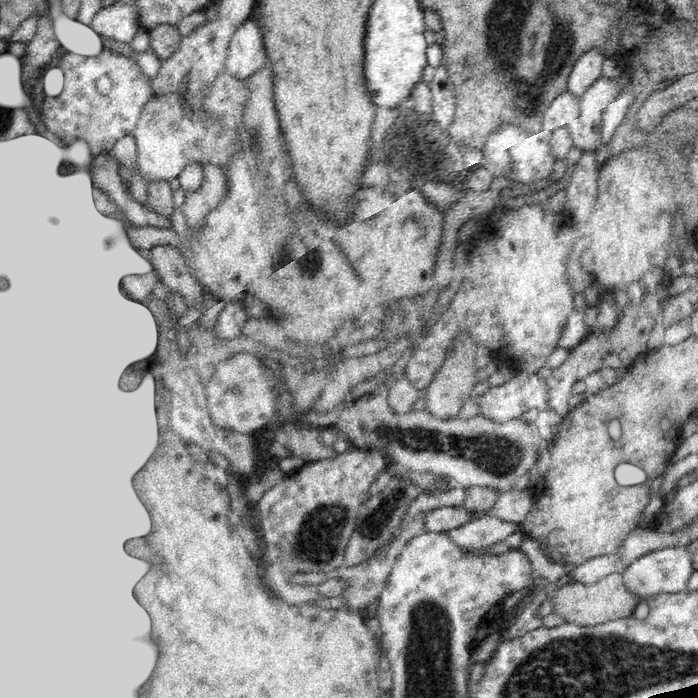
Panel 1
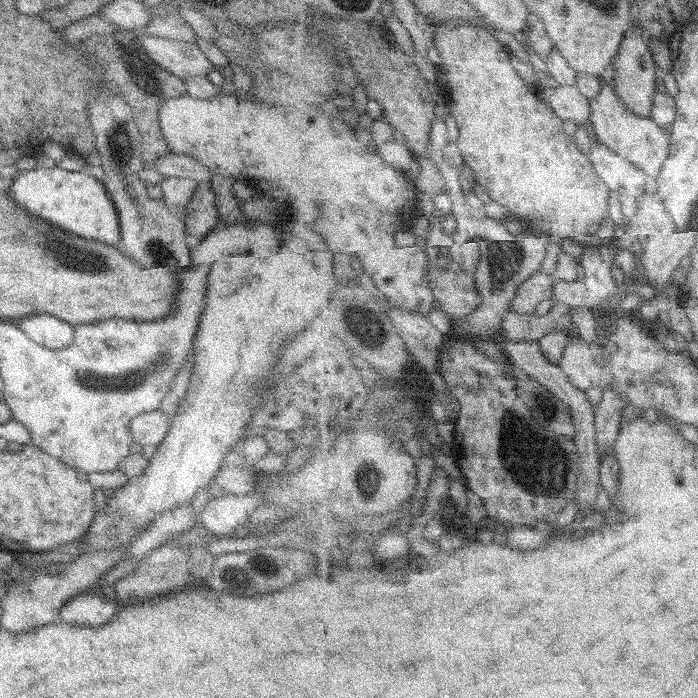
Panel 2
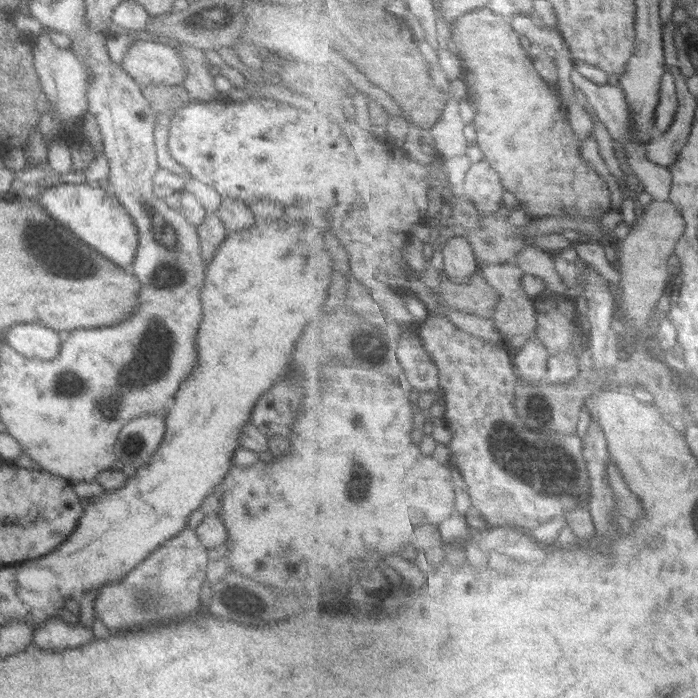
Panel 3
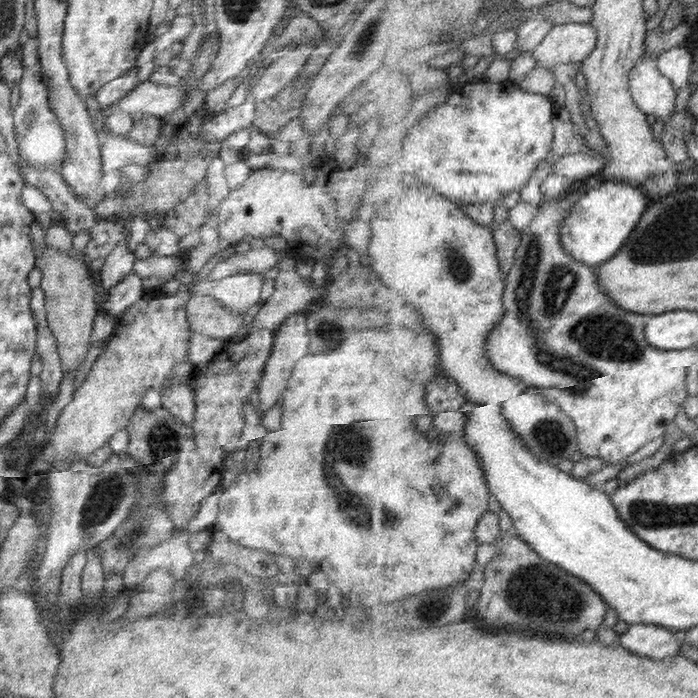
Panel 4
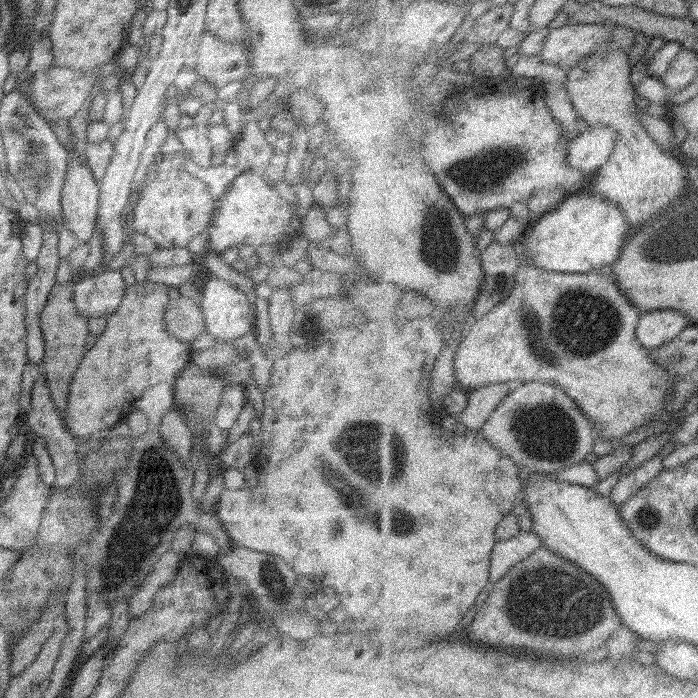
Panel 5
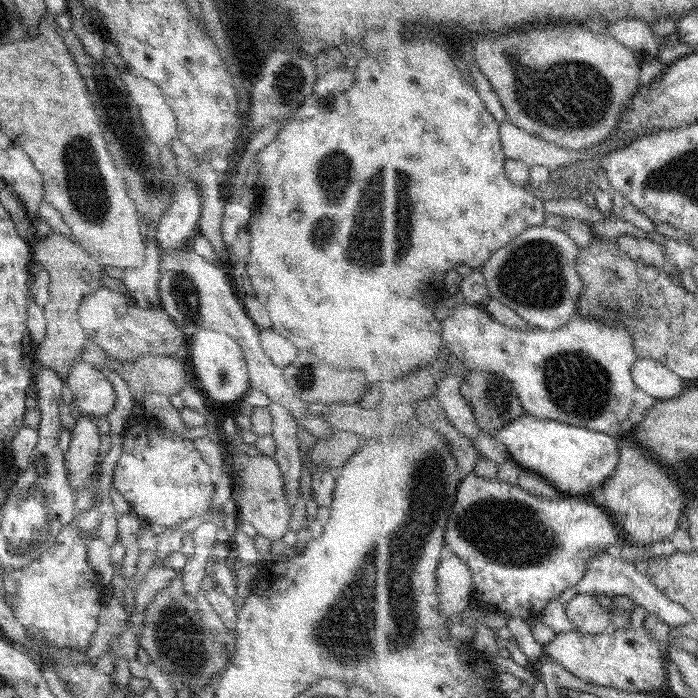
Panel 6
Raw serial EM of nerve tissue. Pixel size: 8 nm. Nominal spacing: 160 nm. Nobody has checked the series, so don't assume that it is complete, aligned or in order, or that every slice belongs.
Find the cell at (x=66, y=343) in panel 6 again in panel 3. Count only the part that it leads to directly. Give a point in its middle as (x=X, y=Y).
(x=645, y=255)

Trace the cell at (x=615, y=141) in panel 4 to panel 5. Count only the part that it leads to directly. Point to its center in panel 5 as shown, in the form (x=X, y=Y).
(x=639, y=177)

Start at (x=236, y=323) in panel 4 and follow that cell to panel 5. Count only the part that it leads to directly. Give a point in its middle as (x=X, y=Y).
(x=183, y=319)

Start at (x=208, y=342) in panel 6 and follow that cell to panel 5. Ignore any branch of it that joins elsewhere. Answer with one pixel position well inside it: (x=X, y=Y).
(x=226, y=313)

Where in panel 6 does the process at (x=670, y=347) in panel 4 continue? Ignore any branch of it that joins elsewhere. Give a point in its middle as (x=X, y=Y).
(x=654, y=377)

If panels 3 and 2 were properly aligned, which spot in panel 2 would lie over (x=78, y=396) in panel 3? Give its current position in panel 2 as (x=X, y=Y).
(x=88, y=383)

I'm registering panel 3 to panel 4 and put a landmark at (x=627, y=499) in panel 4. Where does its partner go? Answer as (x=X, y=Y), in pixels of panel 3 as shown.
(x=63, y=510)

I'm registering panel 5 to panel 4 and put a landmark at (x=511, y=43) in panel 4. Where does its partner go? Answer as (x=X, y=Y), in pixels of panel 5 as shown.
(x=502, y=44)

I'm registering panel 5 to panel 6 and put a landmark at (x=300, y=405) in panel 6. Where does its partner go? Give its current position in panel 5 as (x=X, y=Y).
(x=300, y=292)

